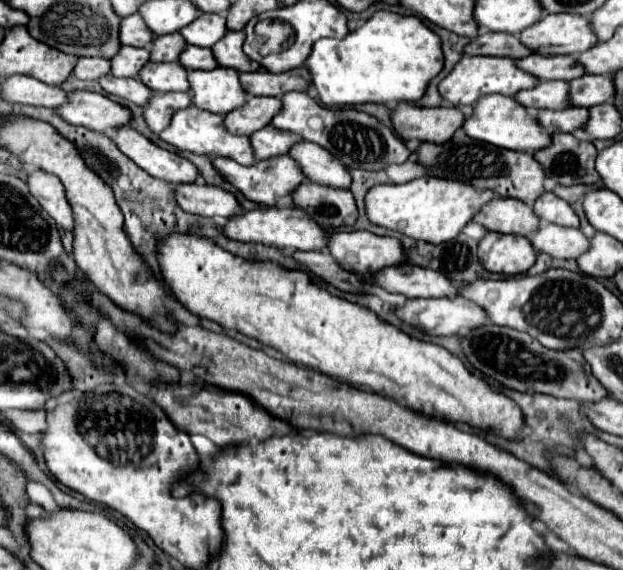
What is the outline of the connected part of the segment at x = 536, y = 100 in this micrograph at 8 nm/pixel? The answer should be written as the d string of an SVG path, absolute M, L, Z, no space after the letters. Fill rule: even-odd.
M541 81L533 89L519 91L517 101L527 109L567 109L569 83L567 81Z

